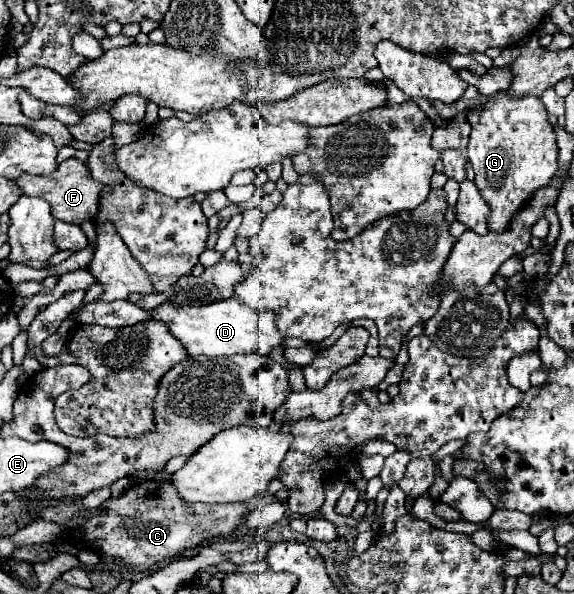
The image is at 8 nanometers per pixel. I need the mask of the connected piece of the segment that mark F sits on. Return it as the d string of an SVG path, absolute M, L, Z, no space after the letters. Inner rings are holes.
M68 158L62 164L58 164L56 172L48 174L48 176L32 176L32 174L24 174L20 178L16 178L16 184L20 186L22 194L26 196L36 196L36 198L44 198L50 208L52 208L52 216L56 220L68 222L68 224L82 224L86 220L94 220L96 212L98 212L98 198L100 198L100 190L102 184L98 184L90 174L84 162L80 162L78 158Z

